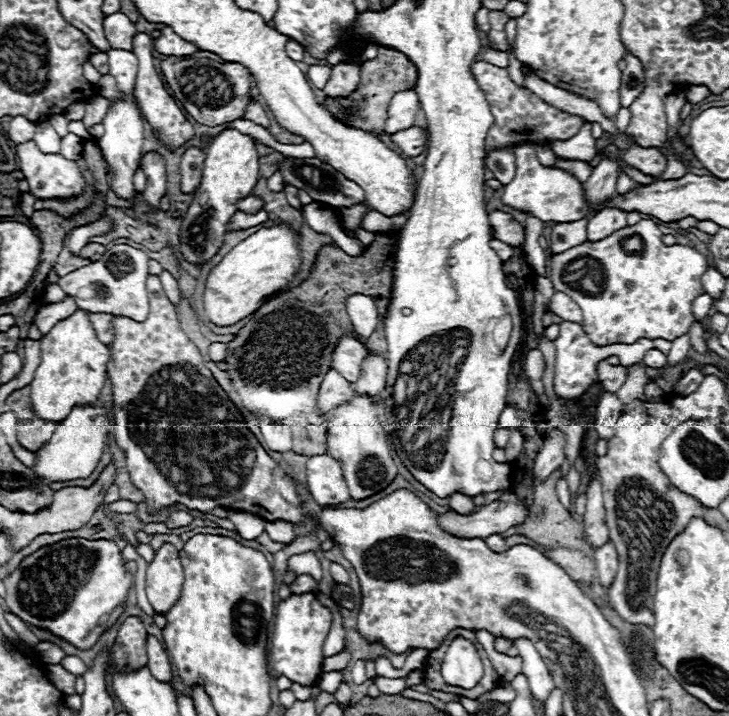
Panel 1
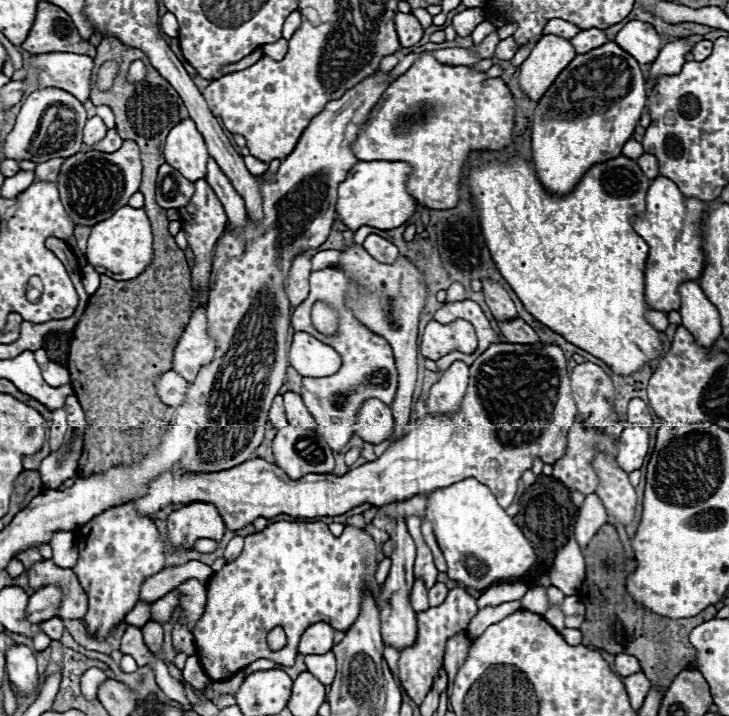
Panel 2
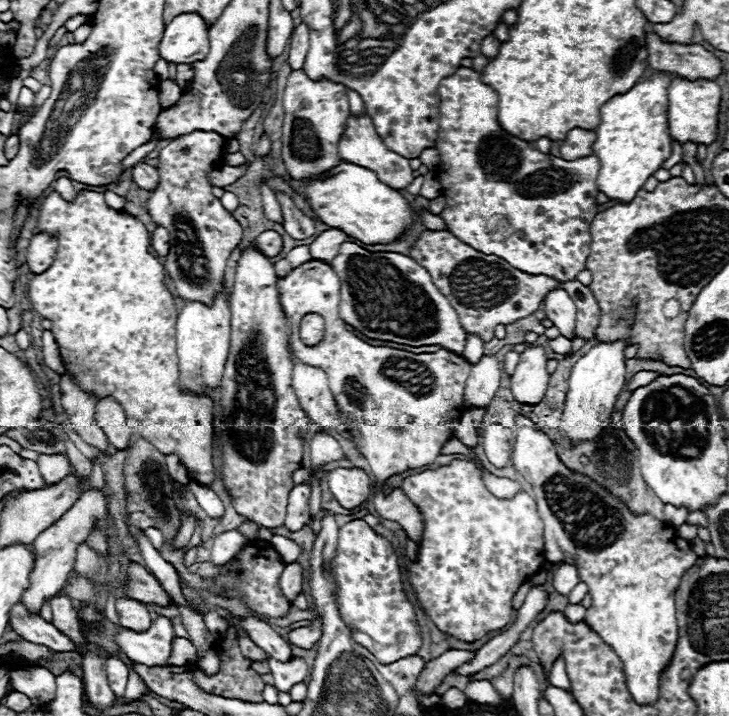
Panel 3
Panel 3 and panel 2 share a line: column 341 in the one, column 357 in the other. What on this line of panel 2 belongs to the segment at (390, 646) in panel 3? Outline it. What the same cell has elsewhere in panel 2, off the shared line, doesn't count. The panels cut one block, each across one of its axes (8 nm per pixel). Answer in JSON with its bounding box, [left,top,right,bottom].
[192,520,380,680]

